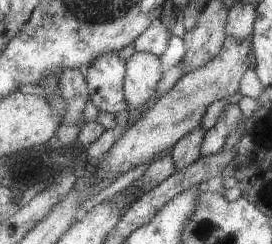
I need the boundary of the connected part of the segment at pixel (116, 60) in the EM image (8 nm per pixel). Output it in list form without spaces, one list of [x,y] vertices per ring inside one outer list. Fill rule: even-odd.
[[[117,52],[95,58],[83,71],[91,102],[99,110],[117,115],[125,110],[121,86],[121,58]]]

